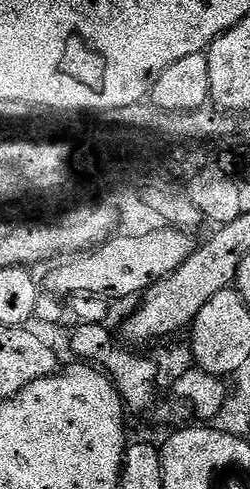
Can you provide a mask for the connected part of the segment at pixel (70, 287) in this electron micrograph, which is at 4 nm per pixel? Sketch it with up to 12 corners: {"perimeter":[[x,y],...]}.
{"perimeter":[[168,228],[115,236],[57,267],[56,296],[142,295],[193,241]]}

